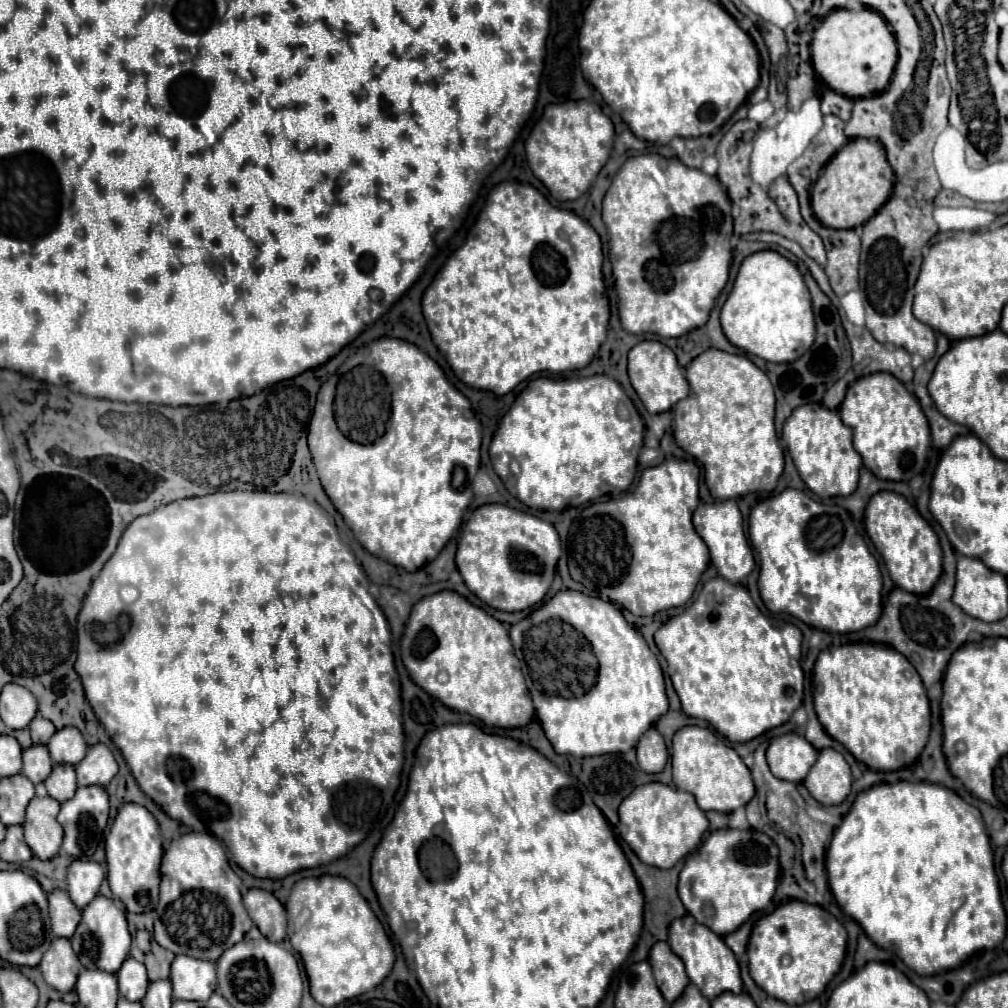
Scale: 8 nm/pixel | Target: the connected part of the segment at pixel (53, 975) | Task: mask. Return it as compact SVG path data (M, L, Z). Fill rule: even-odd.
M68 939L52 941L50 949L42 957L40 971L52 989L60 993L68 993L74 989L80 971L80 961L78 955L72 951Z

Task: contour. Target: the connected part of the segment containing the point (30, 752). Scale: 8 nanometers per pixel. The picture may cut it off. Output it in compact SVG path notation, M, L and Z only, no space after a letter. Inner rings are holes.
M32 745L30 749L24 751L22 759L24 759L22 773L34 783L44 781L52 773L54 763L52 763L52 757L44 745Z

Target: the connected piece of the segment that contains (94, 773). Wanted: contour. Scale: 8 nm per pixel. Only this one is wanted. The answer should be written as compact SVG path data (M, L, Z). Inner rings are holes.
M102 743L90 747L86 757L76 765L78 787L90 787L90 785L106 787L116 773L118 763L114 761L110 749Z

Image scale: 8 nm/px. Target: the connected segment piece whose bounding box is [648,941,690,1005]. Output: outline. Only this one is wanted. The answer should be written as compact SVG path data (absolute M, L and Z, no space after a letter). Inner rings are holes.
M660 941L652 947L648 961L654 969L654 979L660 987L666 1003L672 1005L684 993L686 985L690 983L682 961L678 961L678 957L674 957L674 953L666 941Z

